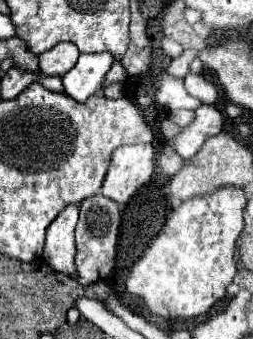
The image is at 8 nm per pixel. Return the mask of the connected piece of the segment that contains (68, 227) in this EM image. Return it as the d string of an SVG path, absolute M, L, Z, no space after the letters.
M67 206L47 228L47 238L45 238L45 250L43 250L43 258L49 266L53 266L55 270L73 276L75 274L75 266L73 266L73 258L75 258L75 238L73 238L73 230L77 224L77 214L79 208L77 206Z

